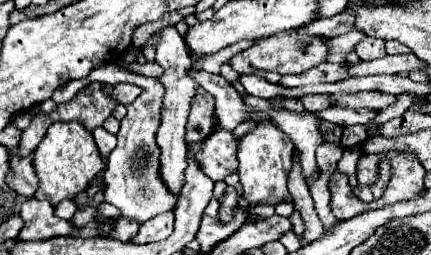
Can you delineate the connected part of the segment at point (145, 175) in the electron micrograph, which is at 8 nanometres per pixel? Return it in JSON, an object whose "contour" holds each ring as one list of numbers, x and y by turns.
{"contour":[[108,63,108,65,100,65,100,67,92,69,92,73,86,78,72,80,59,87,54,91,51,99,56,104,68,102,80,90,94,82,132,83,132,85,142,87,140,97,136,97,136,101,132,105,128,105,128,115,122,119,120,131,116,135,118,145,112,149,112,153,108,157,108,165,104,171,106,201,116,205,124,217,132,217,138,223,144,223,144,221,156,217,156,213,172,211,176,199,172,197,172,193,168,193,168,189,164,187,164,183,160,181,160,175,158,175,160,153,156,149,156,129,160,127,160,105,162,105,162,97,164,97,164,89,160,89,160,81,154,77,136,77,136,73,124,73,124,69,120,69,118,65]]}

